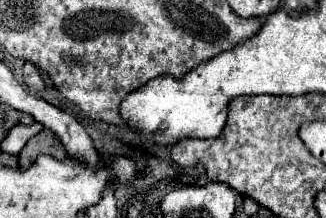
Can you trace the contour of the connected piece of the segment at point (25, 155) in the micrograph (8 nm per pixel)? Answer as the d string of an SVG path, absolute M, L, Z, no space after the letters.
M42 129L36 137L28 141L28 145L25 145L18 155L20 169L27 170L40 155L52 155L62 161L66 159L66 149L64 149L62 141L50 129Z

